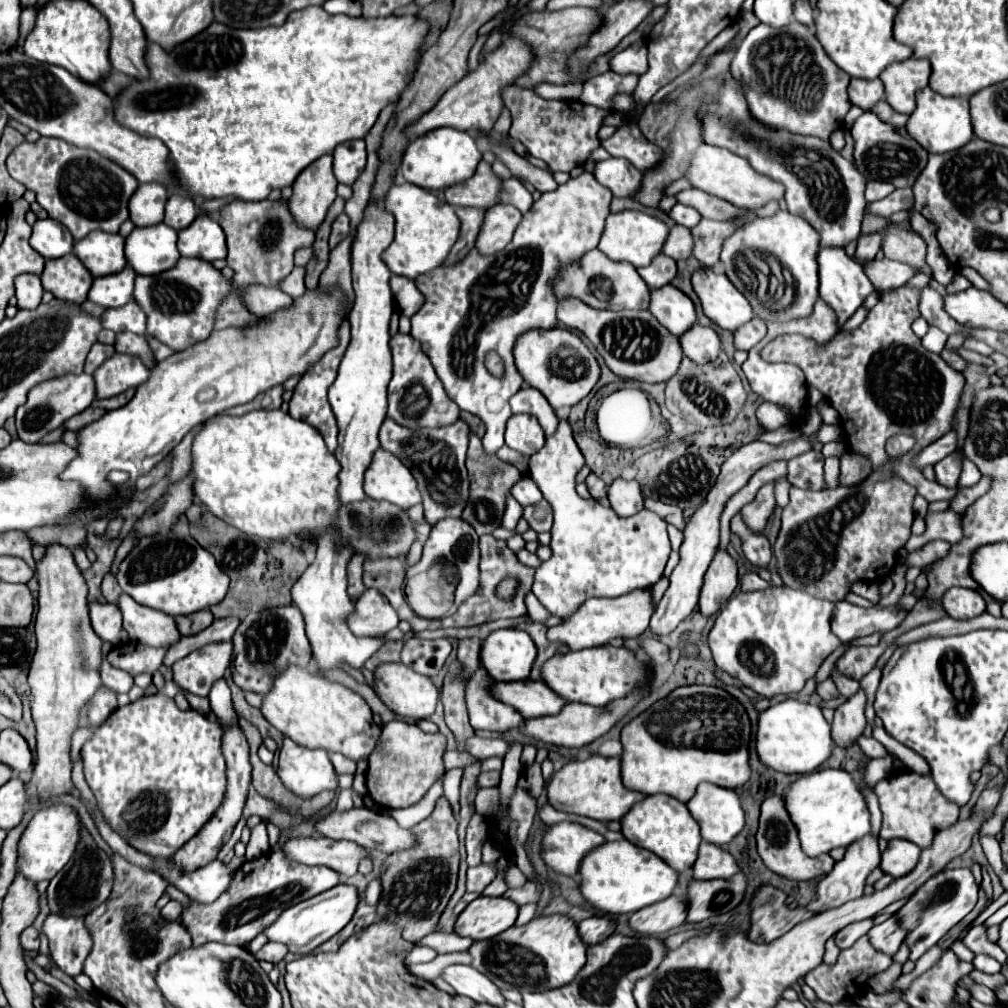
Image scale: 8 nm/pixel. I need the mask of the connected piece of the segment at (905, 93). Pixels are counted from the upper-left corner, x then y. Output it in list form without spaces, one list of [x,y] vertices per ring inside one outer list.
[[[908,58],[888,66],[880,80],[886,88],[886,102],[900,114],[912,114],[916,108],[916,92],[928,86],[930,62]]]

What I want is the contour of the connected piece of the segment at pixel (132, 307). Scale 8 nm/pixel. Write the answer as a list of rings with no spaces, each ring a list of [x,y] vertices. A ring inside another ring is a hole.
[[[128,302],[128,306],[122,306],[120,310],[106,310],[100,316],[102,328],[108,328],[112,332],[120,332],[120,330],[130,330],[134,334],[146,334],[146,314],[140,306],[136,306],[138,302]]]

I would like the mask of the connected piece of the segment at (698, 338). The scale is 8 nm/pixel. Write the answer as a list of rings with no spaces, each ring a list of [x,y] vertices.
[[[700,324],[692,326],[688,334],[682,334],[680,344],[682,344],[684,354],[696,364],[714,362],[722,352],[722,340],[716,334],[716,330],[700,326]]]

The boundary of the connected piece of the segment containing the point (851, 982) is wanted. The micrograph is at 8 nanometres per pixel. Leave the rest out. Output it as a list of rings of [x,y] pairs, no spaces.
[[[864,936],[864,938],[860,938],[852,948],[842,950],[842,952],[838,954],[836,964],[828,966],[826,962],[822,962],[822,964],[816,966],[814,970],[810,970],[808,976],[804,976],[804,980],[806,980],[806,984],[816,992],[816,998],[818,998],[818,1000],[828,1002],[828,1004],[838,1004],[838,1002],[842,1002],[842,1000],[848,1000],[848,998],[856,996],[856,994],[860,994],[860,992],[864,990],[862,986],[866,984],[866,980],[870,980],[874,974],[886,970],[886,968],[890,966],[890,962],[892,962],[892,958],[890,958],[888,954],[882,954],[880,950],[876,950],[876,948],[870,944],[868,936]]]

